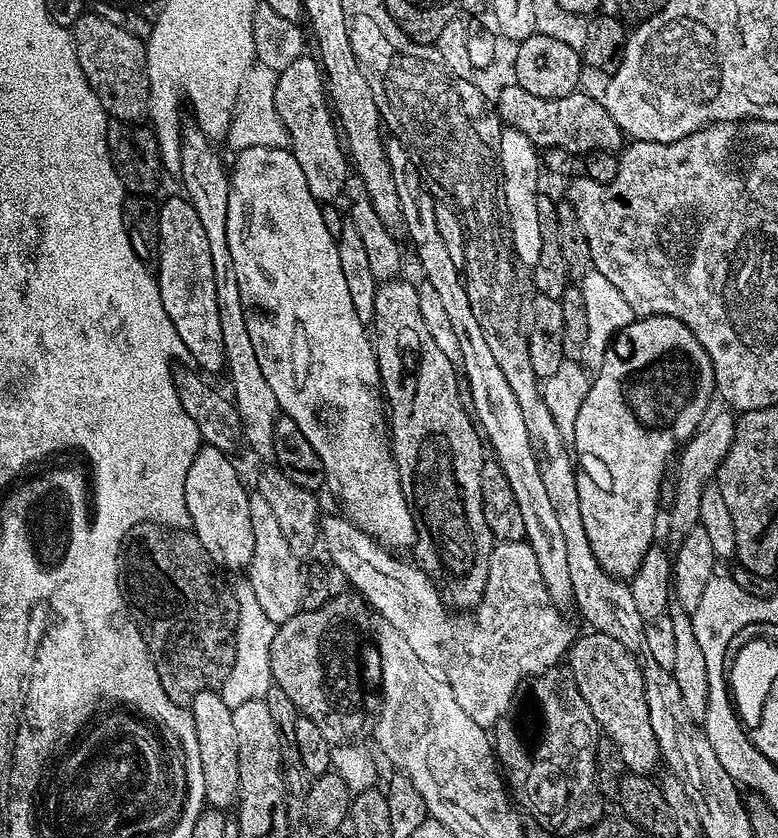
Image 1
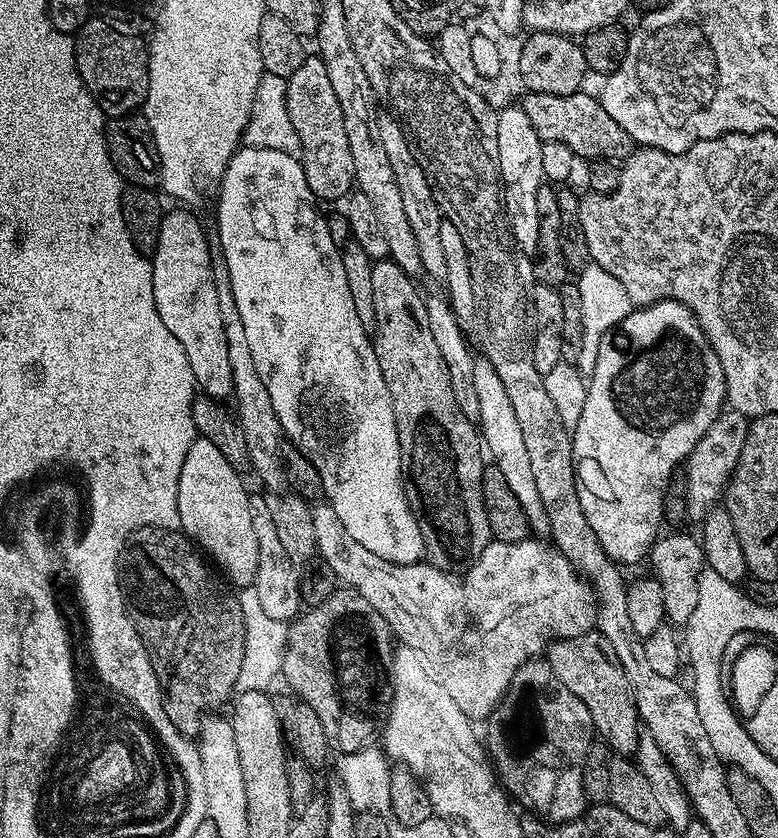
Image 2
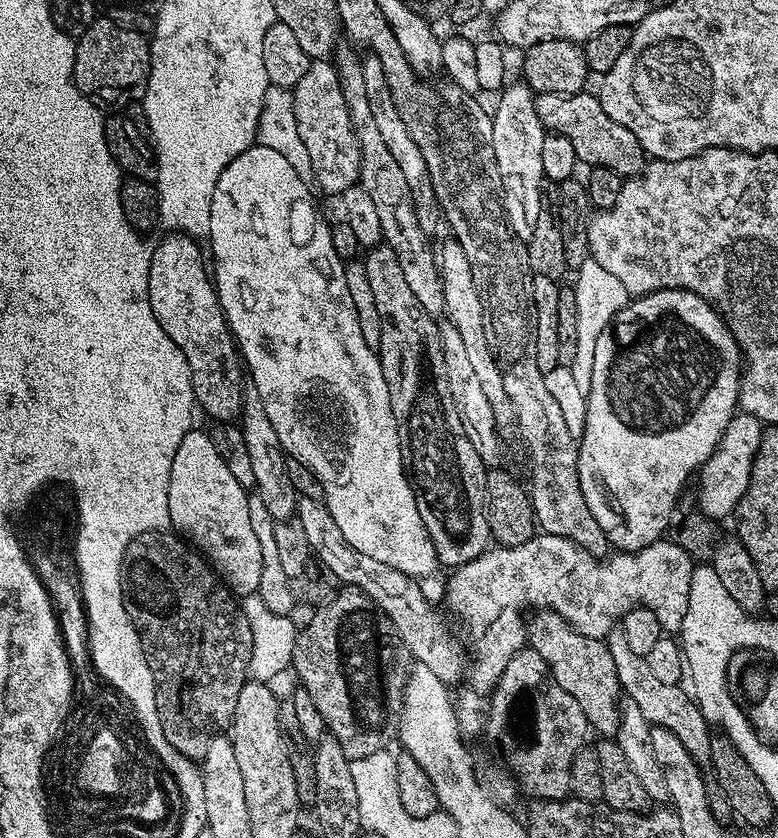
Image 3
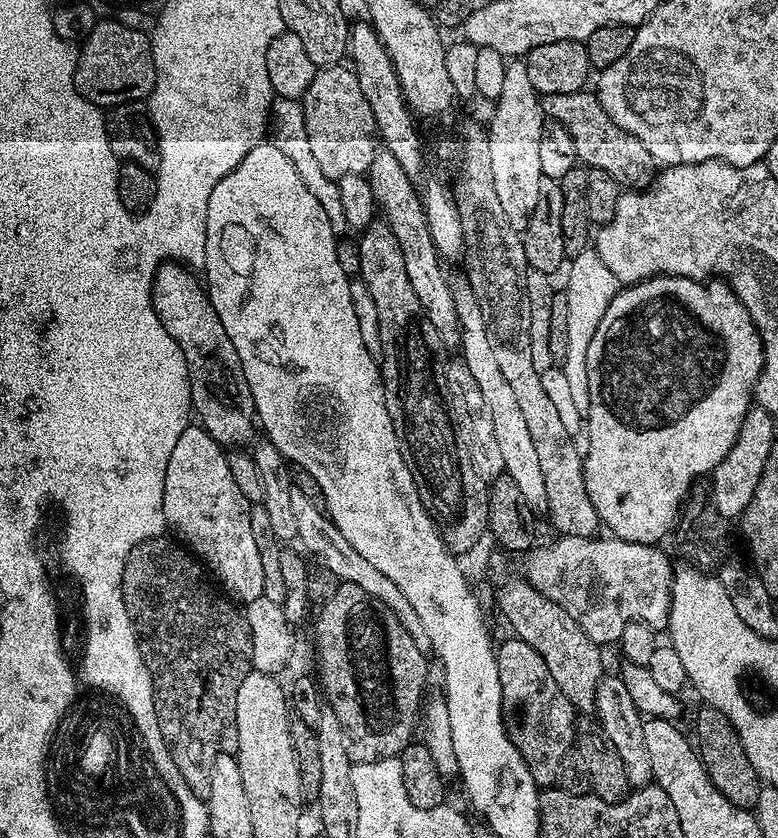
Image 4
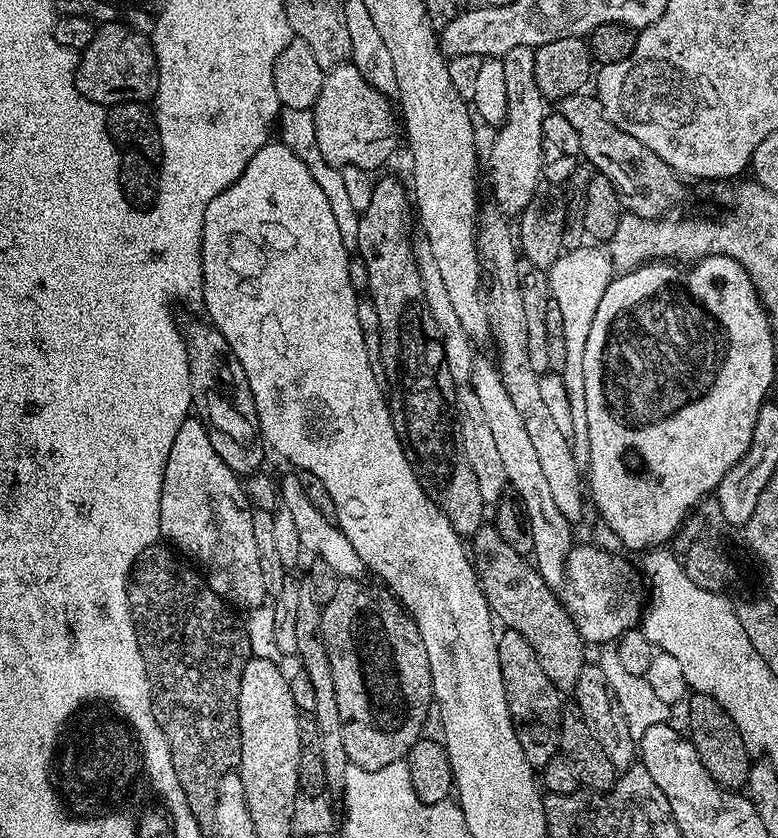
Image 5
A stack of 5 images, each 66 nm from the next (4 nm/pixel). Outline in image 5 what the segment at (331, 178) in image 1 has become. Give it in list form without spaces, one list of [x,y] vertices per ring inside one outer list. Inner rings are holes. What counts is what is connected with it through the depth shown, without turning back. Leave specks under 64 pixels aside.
[[[352,63],[339,64],[325,75],[322,90],[311,111],[318,149],[329,164],[349,164],[375,173],[376,168],[391,158],[396,148],[396,132],[398,136],[398,116],[393,101],[374,90]]]

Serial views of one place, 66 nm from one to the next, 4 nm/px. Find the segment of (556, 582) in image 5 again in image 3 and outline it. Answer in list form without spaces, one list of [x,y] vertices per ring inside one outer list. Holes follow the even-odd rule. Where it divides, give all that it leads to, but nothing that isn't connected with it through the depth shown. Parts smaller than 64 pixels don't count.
[[[447,238],[438,244],[438,263],[440,277],[442,278],[442,294],[446,294],[446,306],[444,313],[447,323],[458,330],[472,369],[480,381],[483,392],[494,409],[497,425],[515,425],[516,414],[514,406],[510,402],[510,394],[506,394],[506,386],[502,382],[502,374],[496,365],[494,354],[490,350],[490,342],[486,342],[486,326],[482,318],[482,302],[478,298],[478,286],[474,286],[474,274],[470,270],[470,262],[466,258],[466,250],[462,250],[460,243],[454,238]]]

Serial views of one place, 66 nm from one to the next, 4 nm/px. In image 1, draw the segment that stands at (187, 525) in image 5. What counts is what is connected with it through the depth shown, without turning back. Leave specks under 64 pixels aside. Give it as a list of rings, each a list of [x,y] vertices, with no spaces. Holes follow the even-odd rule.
[[[207,446],[200,447],[194,462],[190,462],[190,470],[186,470],[184,497],[186,498],[186,510],[190,514],[192,523],[190,531],[198,538],[198,542],[202,542],[212,563],[221,569],[240,568],[244,570],[247,569],[250,558],[254,554],[254,529],[250,526],[250,506],[248,505],[250,492],[249,489],[244,489],[244,484],[240,481],[232,460],[233,457],[222,450]]]

